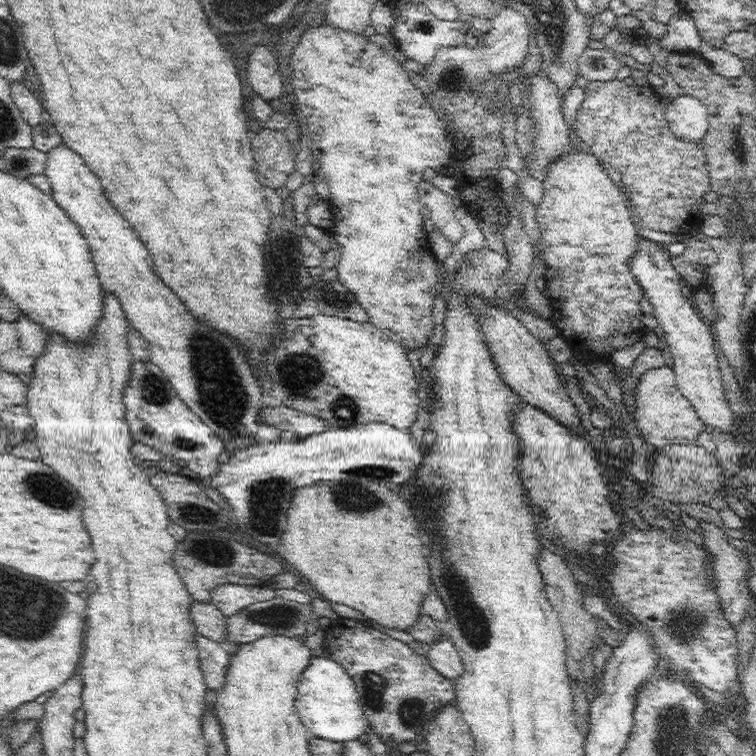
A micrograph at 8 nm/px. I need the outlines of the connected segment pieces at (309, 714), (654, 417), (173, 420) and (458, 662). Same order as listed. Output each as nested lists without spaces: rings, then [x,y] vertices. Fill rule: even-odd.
[[[326,655],[311,656],[299,676],[295,707],[314,736],[346,744],[358,740],[368,730],[358,696],[356,683],[346,667]]]
[[[658,368],[644,373],[635,390],[634,396],[634,422],[652,450],[656,454],[670,446],[701,446],[698,436],[708,430],[692,409],[689,400],[678,391],[675,374],[670,368]]]
[[[135,362],[133,372],[132,383],[124,392],[124,401],[134,439],[156,448],[164,455],[171,454],[175,462],[184,460],[186,470],[198,474],[198,478],[216,478],[223,461],[223,446],[216,435],[183,404],[158,367],[151,362]]]
[[[447,636],[442,643],[431,647],[428,657],[434,670],[450,682],[455,683],[464,674],[461,656]]]

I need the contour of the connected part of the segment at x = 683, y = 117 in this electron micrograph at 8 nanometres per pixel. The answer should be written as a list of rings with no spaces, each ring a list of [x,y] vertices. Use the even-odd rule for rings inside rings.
[[[684,91],[672,97],[665,108],[665,119],[676,134],[699,143],[709,127],[706,105],[692,93]]]

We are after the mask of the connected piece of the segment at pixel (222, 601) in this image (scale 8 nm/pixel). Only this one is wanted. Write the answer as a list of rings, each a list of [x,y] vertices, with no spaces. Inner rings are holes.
[[[226,584],[217,587],[212,592],[211,604],[220,609],[228,618],[238,612],[256,604],[260,601],[267,601],[274,598],[274,589],[269,586],[236,586]]]

